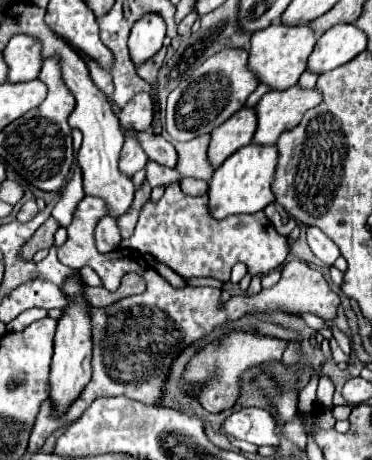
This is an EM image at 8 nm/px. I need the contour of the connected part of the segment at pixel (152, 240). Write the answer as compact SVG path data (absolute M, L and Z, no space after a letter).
M173 184L165 188L165 194L159 202L147 202L139 214L133 235L121 242L121 248L130 248L141 254L151 254L157 262L165 264L181 278L211 276L227 282L233 264L243 262L251 276L257 272L271 272L281 266L289 254L287 238L279 236L265 212L227 216L215 220L207 212L207 194L205 196L187 196Z

